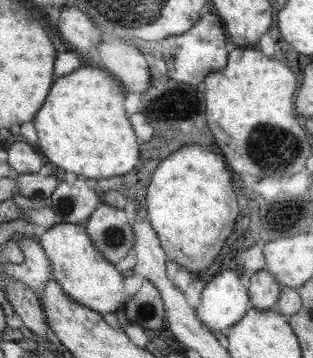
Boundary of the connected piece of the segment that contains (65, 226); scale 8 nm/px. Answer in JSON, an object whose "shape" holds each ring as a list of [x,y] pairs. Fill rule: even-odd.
{"shape":[[[56,222],[36,239],[49,256],[52,276],[61,284],[65,294],[71,296],[77,304],[101,314],[109,314],[117,310],[121,304],[125,304],[127,296],[130,295],[125,292],[121,272],[117,272],[115,266],[97,250],[84,224]]]}

